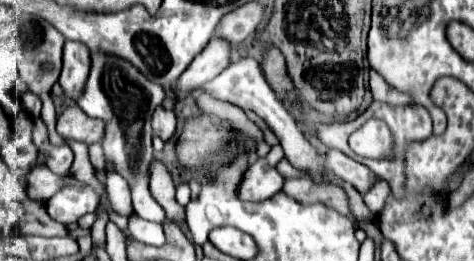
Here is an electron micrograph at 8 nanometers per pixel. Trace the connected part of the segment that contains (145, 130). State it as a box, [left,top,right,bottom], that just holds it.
[77,52,165,222]

